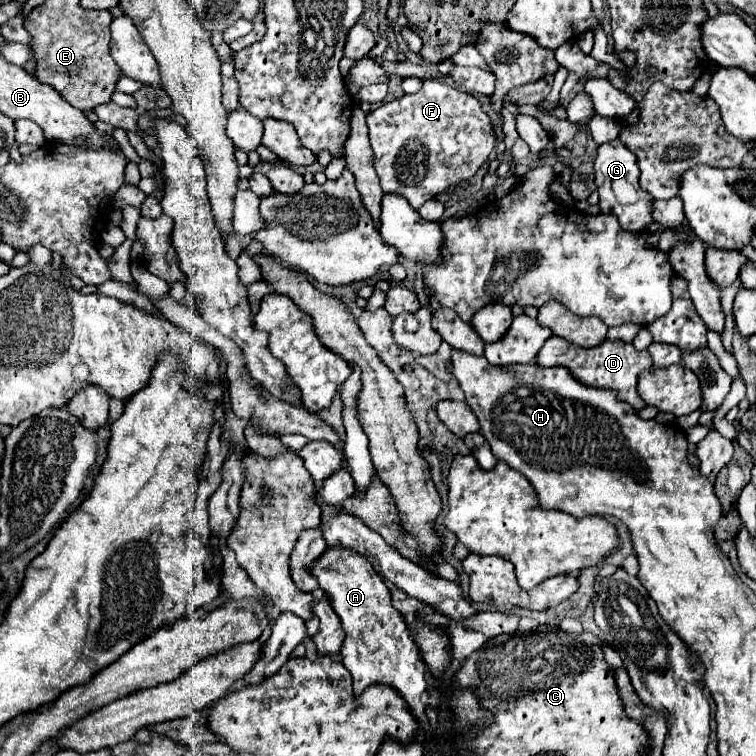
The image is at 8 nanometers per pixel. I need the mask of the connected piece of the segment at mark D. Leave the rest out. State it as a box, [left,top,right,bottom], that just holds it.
[537,337,653,409]

